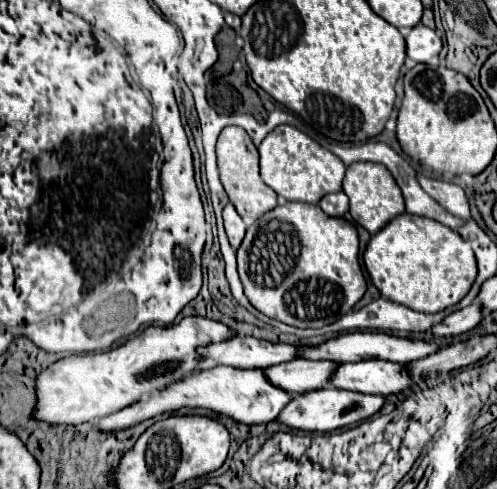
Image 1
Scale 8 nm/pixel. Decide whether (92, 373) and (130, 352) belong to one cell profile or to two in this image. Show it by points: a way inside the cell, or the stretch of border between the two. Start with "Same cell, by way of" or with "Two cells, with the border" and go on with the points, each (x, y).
Same cell, by way of (112, 364)

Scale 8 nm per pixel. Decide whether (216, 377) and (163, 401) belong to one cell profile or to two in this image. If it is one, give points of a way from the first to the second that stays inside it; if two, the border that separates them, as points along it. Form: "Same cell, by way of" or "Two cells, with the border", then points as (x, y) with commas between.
Same cell, by way of (200, 384)

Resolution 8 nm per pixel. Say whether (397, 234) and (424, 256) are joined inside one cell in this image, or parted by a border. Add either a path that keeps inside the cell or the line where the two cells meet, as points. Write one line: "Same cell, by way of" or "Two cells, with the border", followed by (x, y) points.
Same cell, by way of (411, 245)

